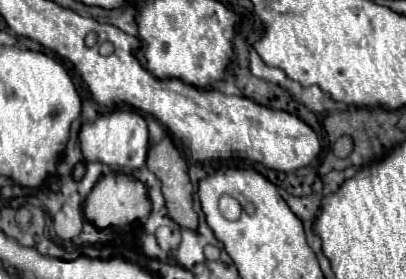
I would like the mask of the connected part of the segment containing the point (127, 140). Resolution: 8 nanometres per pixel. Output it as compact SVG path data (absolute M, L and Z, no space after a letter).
M130 109L114 111L98 117L94 123L84 123L80 129L80 147L88 161L100 161L106 165L116 165L120 169L140 169L146 165L148 157L148 125L146 119Z

